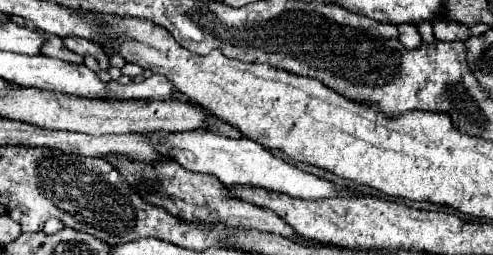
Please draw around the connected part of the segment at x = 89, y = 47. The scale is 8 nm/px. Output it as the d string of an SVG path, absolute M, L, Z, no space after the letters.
M75 37L63 39L63 43L65 43L65 47L71 49L73 53L79 53L79 55L83 55L83 57L87 57L87 55L95 57L97 63L99 63L99 67L101 67L103 71L109 69L109 55L107 55L107 51L103 49L103 45L93 43L93 41L87 41L87 39L75 39Z

